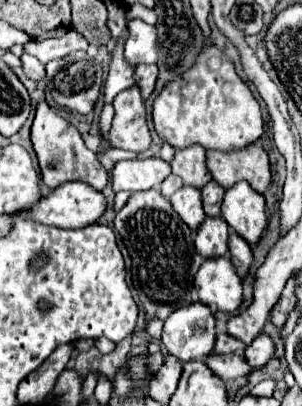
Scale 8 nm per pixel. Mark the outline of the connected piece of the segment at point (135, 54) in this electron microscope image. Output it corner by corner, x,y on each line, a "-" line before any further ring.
129,20
129,22
127,22
127,38
125,38
125,60
127,60
131,66
139,66
141,62
145,62
145,64
155,64
155,62
157,62
155,36
157,36
155,26
145,24
143,20

